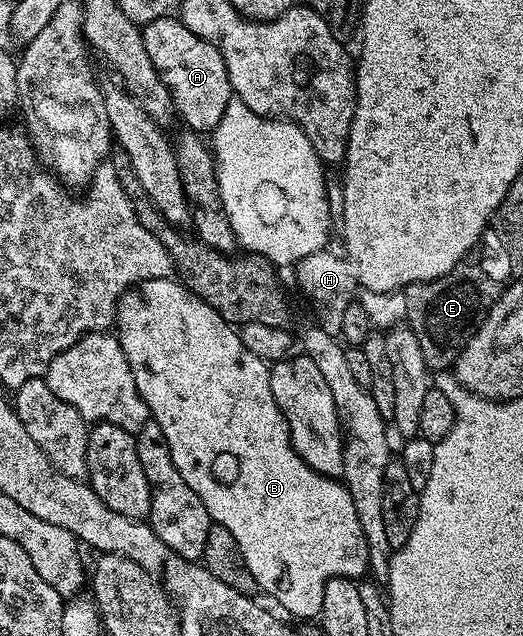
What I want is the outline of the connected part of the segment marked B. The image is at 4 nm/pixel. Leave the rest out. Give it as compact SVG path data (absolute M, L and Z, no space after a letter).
M169 276L142 281L118 300L116 336L128 359L128 367L132 367L136 387L150 409L151 418L164 431L164 439L168 439L168 451L172 451L172 463L176 463L176 471L180 471L180 475L184 475L184 483L188 483L188 487L192 487L192 491L200 495L200 503L204 503L211 522L228 527L228 531L232 531L232 539L236 539L236 547L240 547L240 555L248 571L252 571L263 594L275 597L294 617L317 618L322 611L324 587L328 579L333 577L362 579L367 576L370 568L368 543L364 539L364 530L360 527L360 515L356 515L356 503L352 503L352 495L341 480L318 474L293 449L288 423L272 395L272 386L269 382L271 366L244 345L235 326L225 321L215 309L208 307L208 303L204 303L204 299L200 299L186 288L181 280Z

